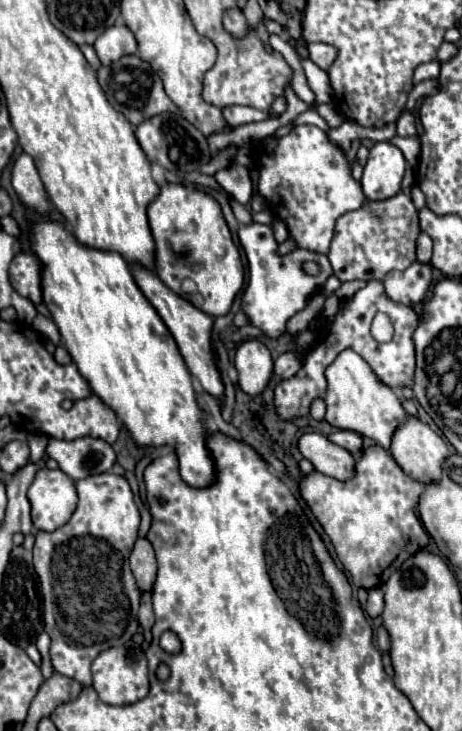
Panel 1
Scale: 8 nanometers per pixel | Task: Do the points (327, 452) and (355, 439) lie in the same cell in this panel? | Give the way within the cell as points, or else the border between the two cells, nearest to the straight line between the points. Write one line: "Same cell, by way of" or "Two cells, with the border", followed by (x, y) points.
Two cells, with the border (328, 435), (328, 438), (335, 445), (343, 447), (343, 449), (346, 449), (356, 457)

